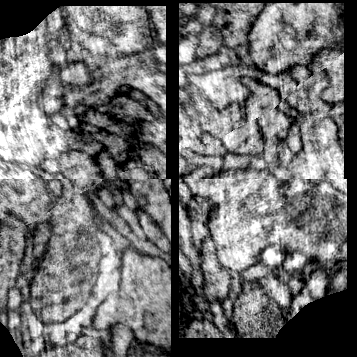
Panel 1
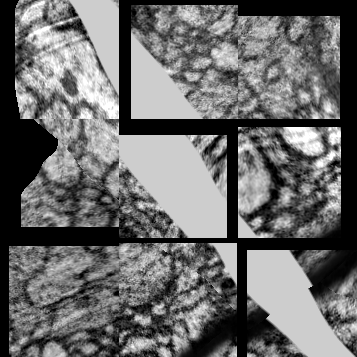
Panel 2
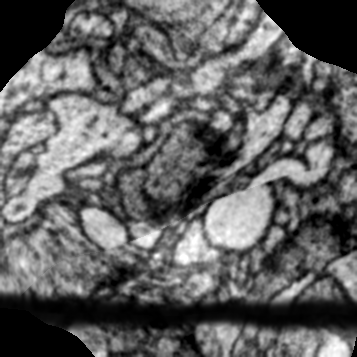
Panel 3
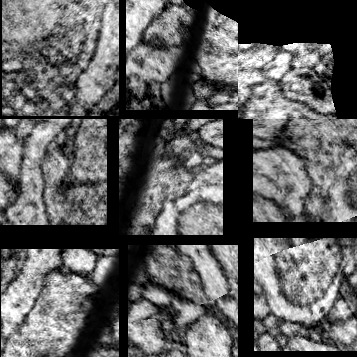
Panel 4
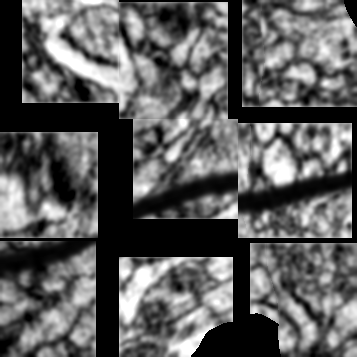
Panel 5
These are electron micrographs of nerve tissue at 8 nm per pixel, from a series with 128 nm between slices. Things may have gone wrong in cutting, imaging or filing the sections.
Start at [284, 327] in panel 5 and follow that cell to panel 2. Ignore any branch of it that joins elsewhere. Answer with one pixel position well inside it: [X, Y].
[103, 140]

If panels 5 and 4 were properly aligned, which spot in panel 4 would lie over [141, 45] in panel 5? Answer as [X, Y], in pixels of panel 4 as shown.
[215, 181]

